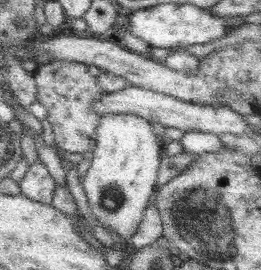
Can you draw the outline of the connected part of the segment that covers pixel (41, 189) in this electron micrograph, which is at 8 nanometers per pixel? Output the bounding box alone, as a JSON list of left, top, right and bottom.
[20,160,59,204]

